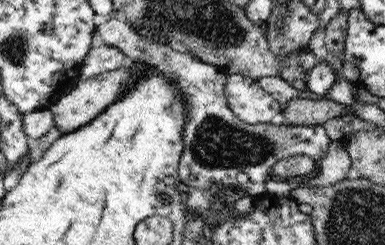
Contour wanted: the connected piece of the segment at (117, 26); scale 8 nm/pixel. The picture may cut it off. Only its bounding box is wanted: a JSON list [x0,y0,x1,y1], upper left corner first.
[94,19,333,198]

